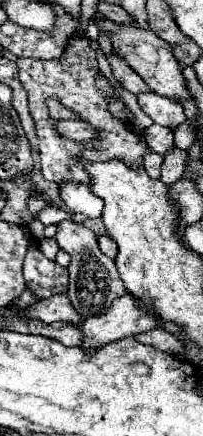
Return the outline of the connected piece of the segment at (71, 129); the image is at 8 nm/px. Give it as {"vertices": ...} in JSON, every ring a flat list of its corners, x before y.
{"vertices":[[73,119,73,121,59,121,57,129,59,129,59,133,63,137,67,137,71,141,89,141,91,137,97,135,97,131,91,125,83,123,83,121,77,121,77,119]]}

